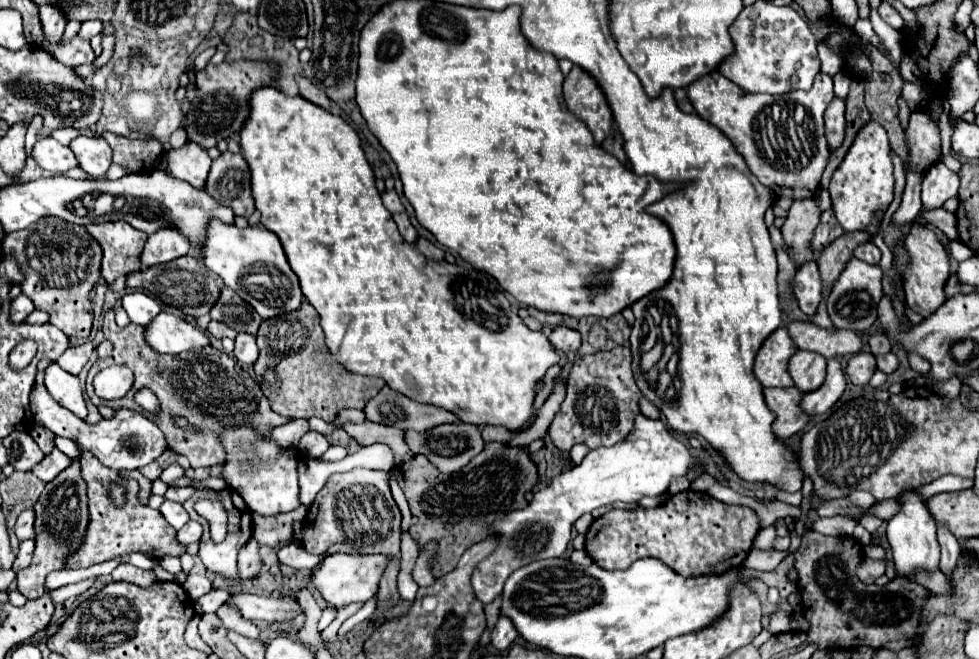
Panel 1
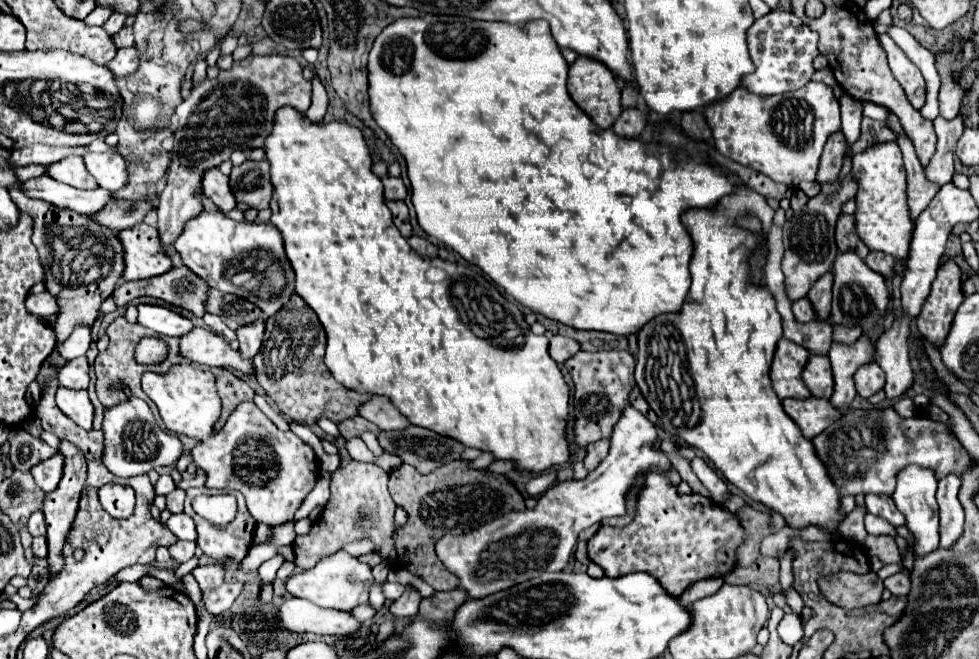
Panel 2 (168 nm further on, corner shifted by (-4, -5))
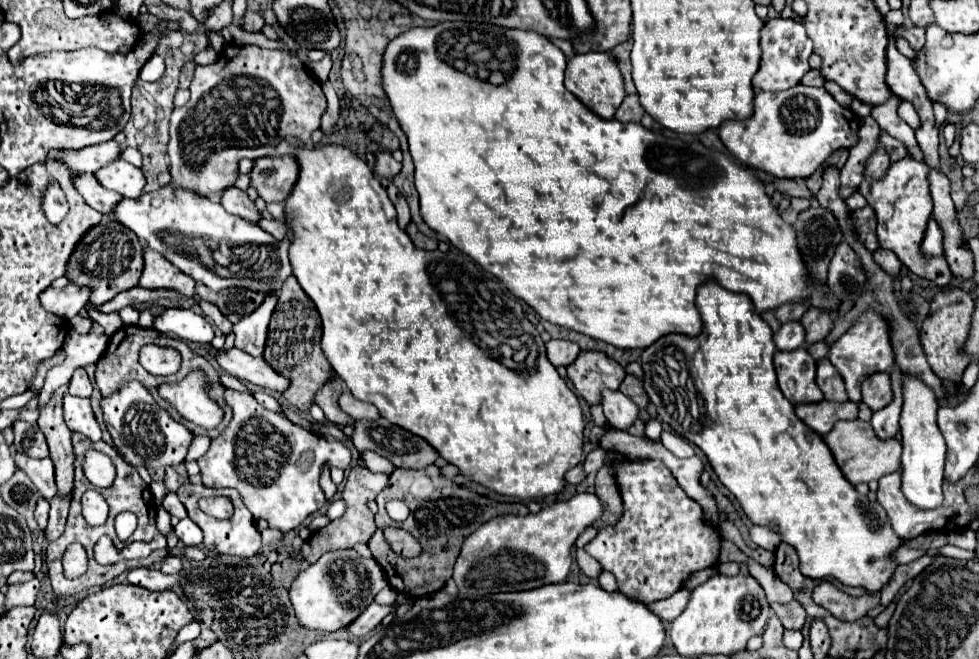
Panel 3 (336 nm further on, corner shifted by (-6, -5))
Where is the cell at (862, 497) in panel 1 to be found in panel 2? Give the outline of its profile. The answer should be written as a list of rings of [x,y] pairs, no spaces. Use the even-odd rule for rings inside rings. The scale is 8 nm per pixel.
[[[868,494],[866,496],[866,506],[868,506],[870,514],[888,520],[892,526],[904,526],[904,514],[896,508],[896,504],[890,496],[872,496],[872,494]]]

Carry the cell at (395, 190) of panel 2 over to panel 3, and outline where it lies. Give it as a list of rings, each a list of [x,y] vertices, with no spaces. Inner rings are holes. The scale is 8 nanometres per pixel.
[[[380,152],[380,154],[376,156],[374,174],[376,174],[378,178],[396,178],[396,176],[400,174],[400,164],[392,158],[392,154]]]

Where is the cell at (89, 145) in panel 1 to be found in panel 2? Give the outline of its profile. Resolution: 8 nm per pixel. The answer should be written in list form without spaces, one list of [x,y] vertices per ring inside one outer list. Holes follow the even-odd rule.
[[[88,152],[84,156],[86,168],[88,172],[96,178],[96,182],[110,190],[110,192],[118,192],[120,188],[124,188],[128,184],[128,170],[126,170],[126,160],[120,154],[96,154],[96,152]]]

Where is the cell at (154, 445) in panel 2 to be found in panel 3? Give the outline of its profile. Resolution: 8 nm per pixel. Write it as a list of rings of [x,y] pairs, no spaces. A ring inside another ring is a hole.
[[[130,382],[126,388],[120,388],[114,396],[110,396],[110,400],[102,398],[102,410],[106,430],[110,432],[114,446],[130,466],[168,468],[184,462],[194,436],[190,436],[182,424],[172,420],[166,410],[158,408],[142,384]]]

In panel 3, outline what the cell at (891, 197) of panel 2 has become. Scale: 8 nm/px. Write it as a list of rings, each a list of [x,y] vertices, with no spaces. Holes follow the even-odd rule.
[[[906,156],[898,162],[892,162],[882,178],[872,178],[872,176],[864,178],[858,192],[868,200],[868,204],[876,212],[876,220],[878,220],[876,234],[878,234],[880,248],[892,250],[912,274],[928,278],[938,286],[946,286],[952,274],[948,270],[944,256],[928,262],[918,252],[924,236],[924,226],[932,214],[932,198],[930,198],[926,172],[928,172],[928,166],[924,162],[916,162],[912,156]]]

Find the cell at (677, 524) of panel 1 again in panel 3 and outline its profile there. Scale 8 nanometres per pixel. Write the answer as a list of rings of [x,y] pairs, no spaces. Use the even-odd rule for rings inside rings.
[[[624,460],[614,466],[614,474],[622,492],[624,514],[618,524],[598,530],[598,536],[584,550],[600,562],[602,570],[616,576],[622,592],[650,604],[670,598],[694,572],[718,564],[722,542],[718,526],[706,520],[700,504],[686,496],[662,462]]]

